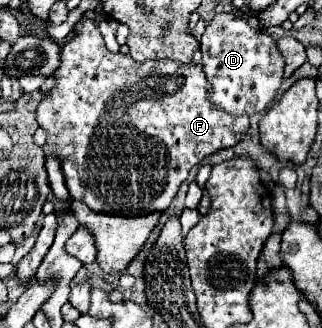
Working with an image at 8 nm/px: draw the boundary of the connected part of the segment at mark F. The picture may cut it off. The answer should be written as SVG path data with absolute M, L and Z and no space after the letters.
M83 18L77 24L75 36L69 38L69 42L61 48L61 66L57 68L57 72L53 74L57 80L57 86L49 92L49 96L41 102L41 108L37 108L37 120L39 126L47 130L47 144L43 146L43 152L55 154L61 158L61 170L65 174L67 180L67 188L73 200L79 200L83 204L87 204L93 212L99 214L111 214L111 216L147 216L151 212L163 212L169 208L169 204L173 202L179 186L185 182L189 170L193 166L197 166L203 158L223 150L223 148L231 148L233 144L241 142L247 136L249 130L249 116L231 116L227 112L223 112L221 108L217 108L211 100L209 100L209 82L205 78L203 66L189 62L173 62L173 60L145 60L145 62L135 62L131 56L121 54L121 52L109 52L103 36L99 32L97 22Z

